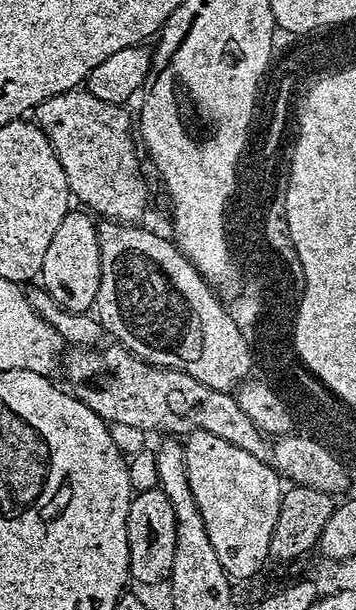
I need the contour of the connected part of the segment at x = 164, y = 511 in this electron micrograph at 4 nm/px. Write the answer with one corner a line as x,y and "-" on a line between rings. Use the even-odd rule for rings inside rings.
161,487
148,489
135,494
128,509
128,561
130,562
130,578
135,584
164,582
172,573
172,561
176,561
176,509
172,509
172,501
162,492

